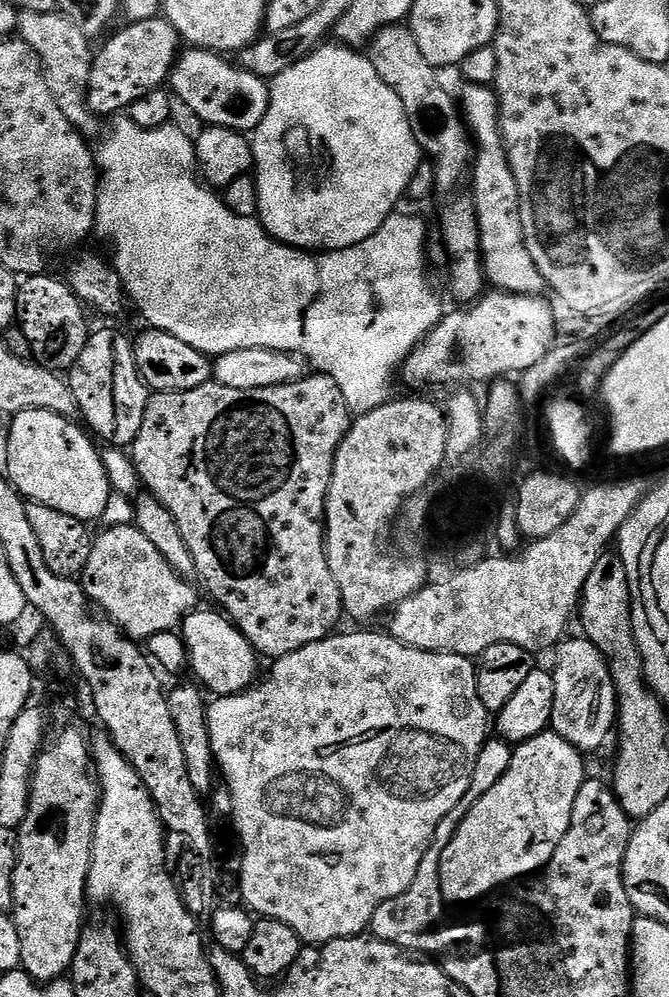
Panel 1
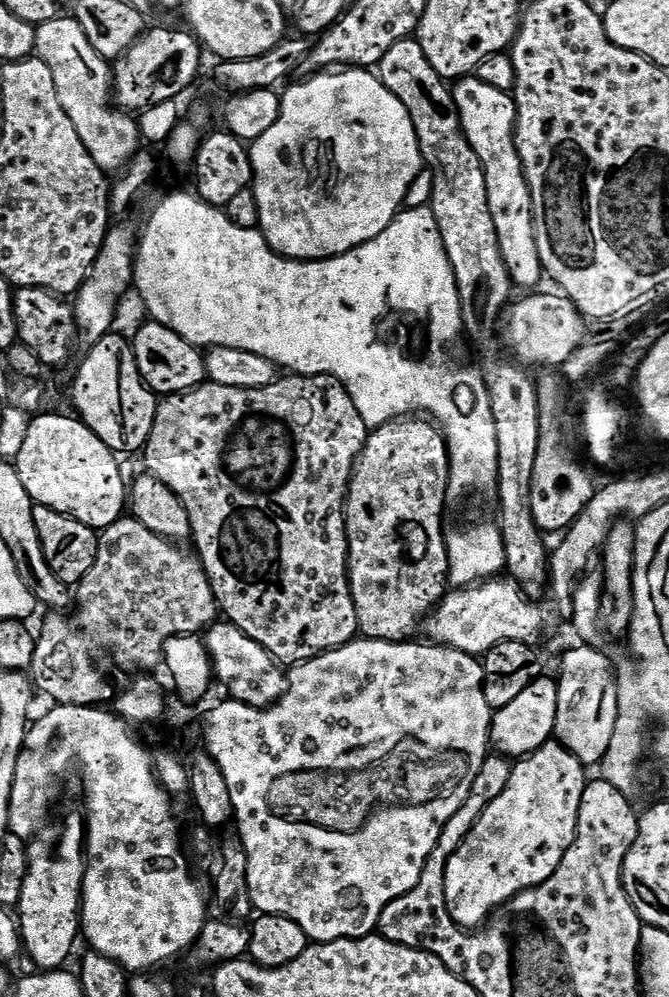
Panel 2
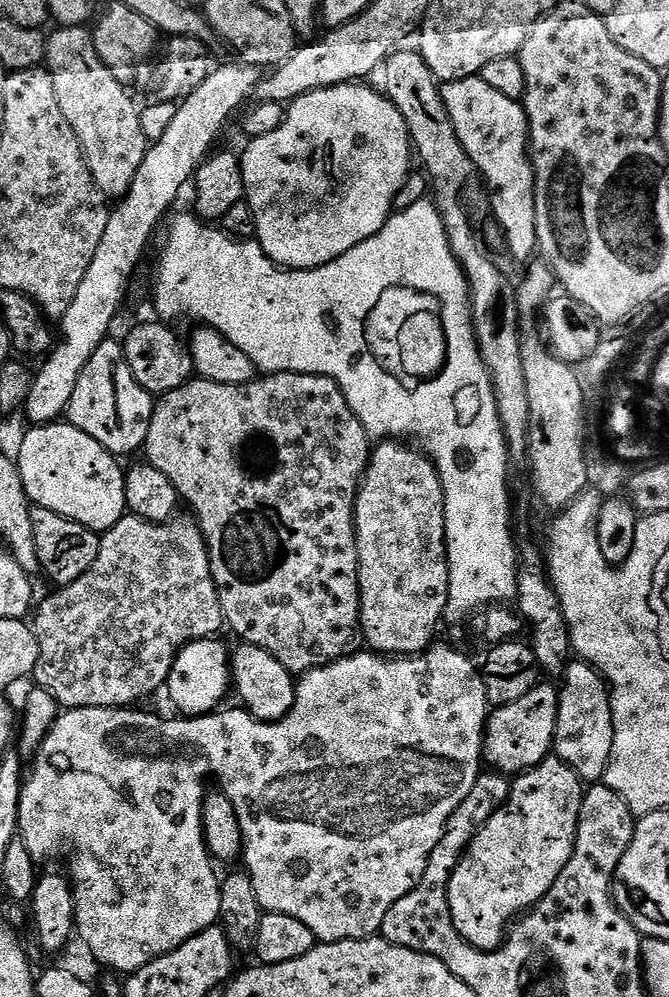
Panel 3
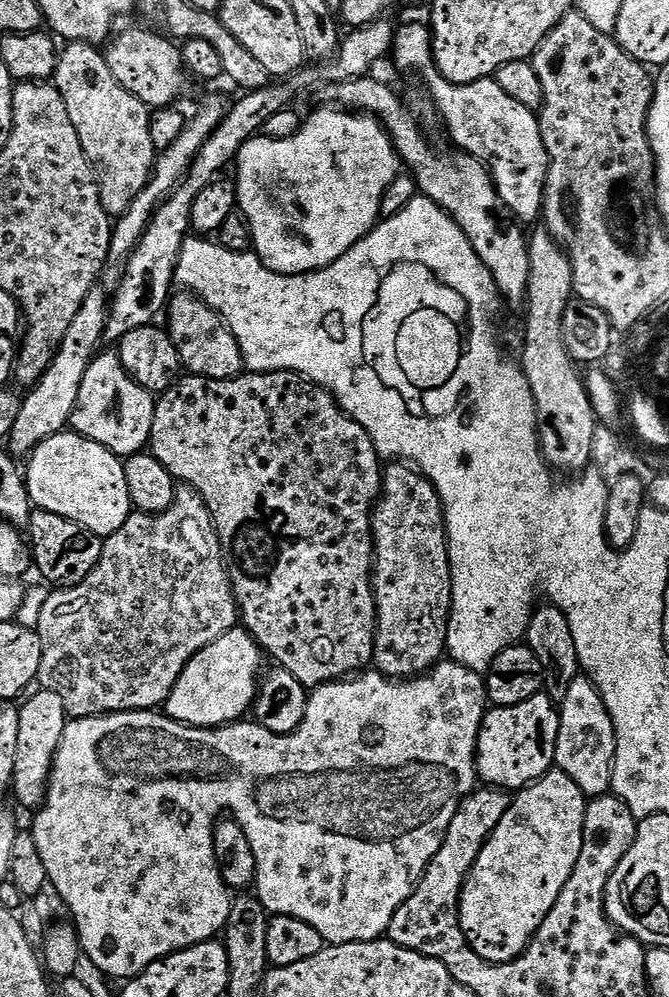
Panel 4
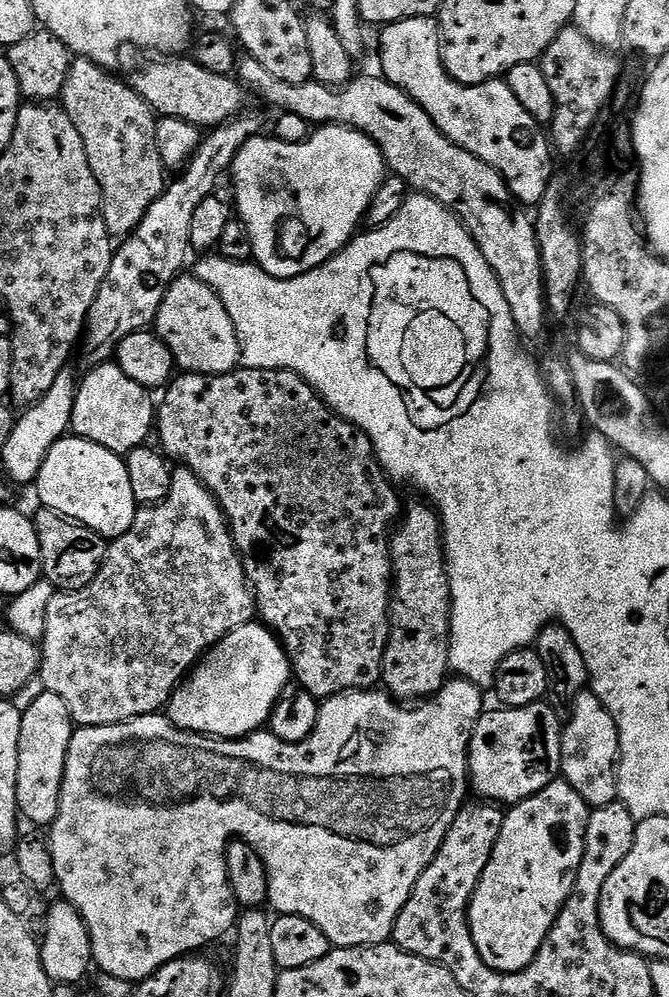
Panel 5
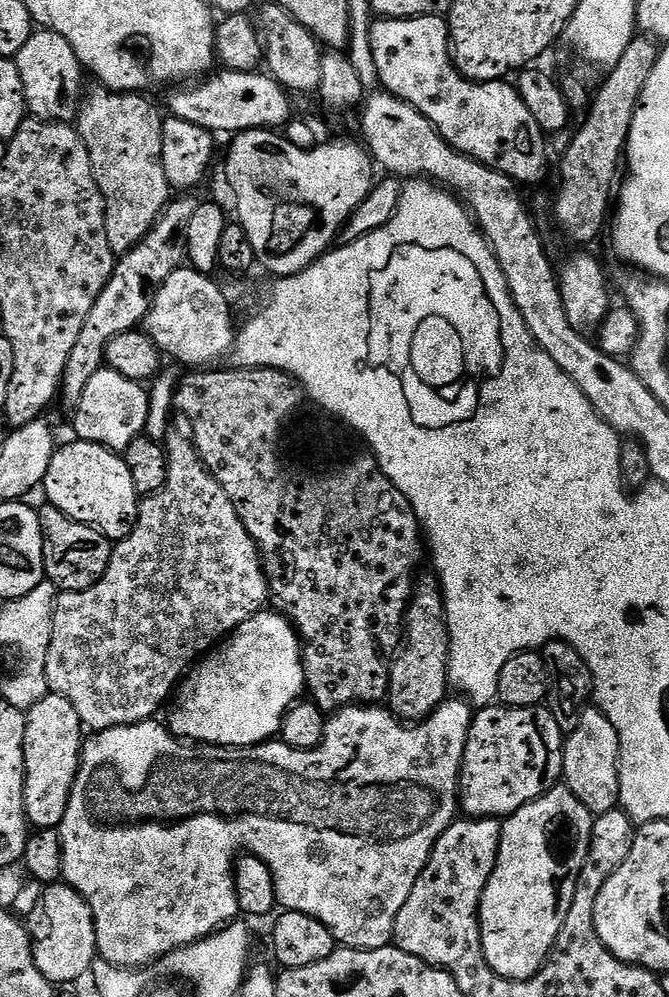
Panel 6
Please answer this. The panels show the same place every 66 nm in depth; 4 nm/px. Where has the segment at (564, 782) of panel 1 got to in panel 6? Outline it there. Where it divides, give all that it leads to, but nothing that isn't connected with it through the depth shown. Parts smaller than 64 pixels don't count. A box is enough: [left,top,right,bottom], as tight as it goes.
[480,786,593,980]

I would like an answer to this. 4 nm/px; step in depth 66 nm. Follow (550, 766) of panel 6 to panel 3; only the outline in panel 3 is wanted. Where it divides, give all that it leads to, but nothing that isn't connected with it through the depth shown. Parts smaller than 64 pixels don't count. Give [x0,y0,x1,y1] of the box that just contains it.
[483,682,560,774]

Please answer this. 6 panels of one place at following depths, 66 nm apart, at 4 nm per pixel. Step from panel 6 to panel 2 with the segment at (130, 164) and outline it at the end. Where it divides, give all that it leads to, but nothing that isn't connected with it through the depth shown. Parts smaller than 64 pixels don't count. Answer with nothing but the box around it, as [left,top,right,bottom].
[35,14,142,174]

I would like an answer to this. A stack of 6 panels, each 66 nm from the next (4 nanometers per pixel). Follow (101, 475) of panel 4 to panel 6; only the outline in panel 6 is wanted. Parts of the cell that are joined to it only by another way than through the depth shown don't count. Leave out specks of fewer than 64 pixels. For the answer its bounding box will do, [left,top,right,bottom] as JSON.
[42,439,138,540]

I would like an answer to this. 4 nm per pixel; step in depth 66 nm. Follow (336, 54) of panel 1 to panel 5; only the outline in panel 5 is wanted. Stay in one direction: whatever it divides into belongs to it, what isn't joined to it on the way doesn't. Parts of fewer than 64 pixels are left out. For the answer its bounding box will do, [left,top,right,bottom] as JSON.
[230,124,386,280]

